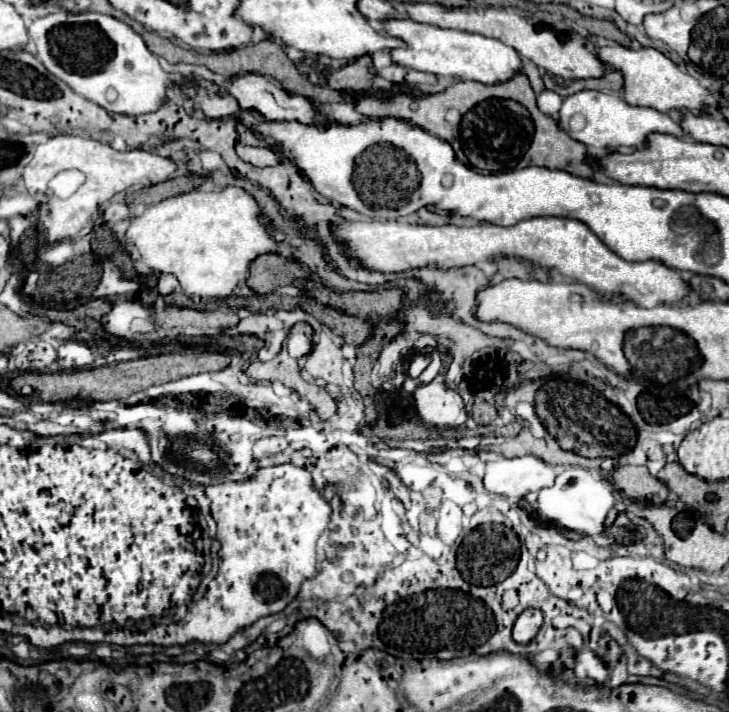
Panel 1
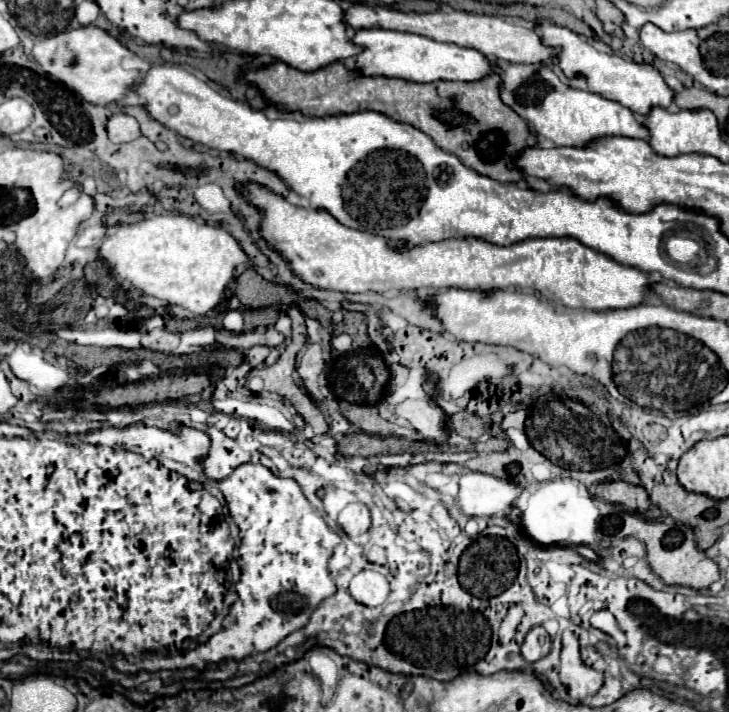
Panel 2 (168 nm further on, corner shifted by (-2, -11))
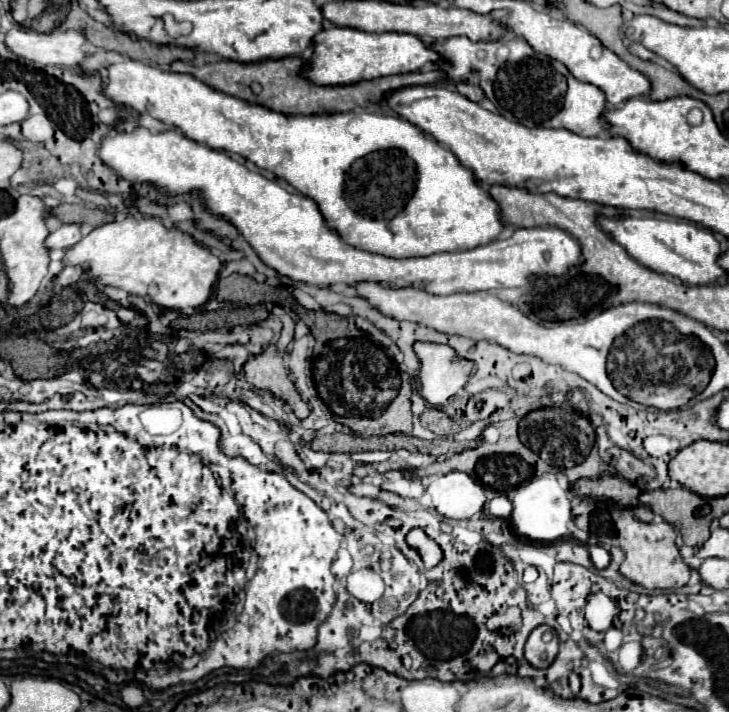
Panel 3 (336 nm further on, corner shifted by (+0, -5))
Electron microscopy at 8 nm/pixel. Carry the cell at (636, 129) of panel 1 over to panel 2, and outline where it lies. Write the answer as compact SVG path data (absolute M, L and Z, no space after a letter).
M508 63L500 73L500 99L504 105L512 107L528 127L552 141L554 145L586 145L598 137L632 137L632 139L648 139L648 129L616 101L604 99L602 95L588 93L584 89L576 89L564 83L552 69L550 63Z

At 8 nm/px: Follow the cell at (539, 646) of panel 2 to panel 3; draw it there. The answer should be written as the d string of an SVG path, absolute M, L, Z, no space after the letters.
M538 625L524 647L524 655L528 659L528 663L536 669L544 669L548 667L554 657L558 653L558 635L556 629L550 625Z

